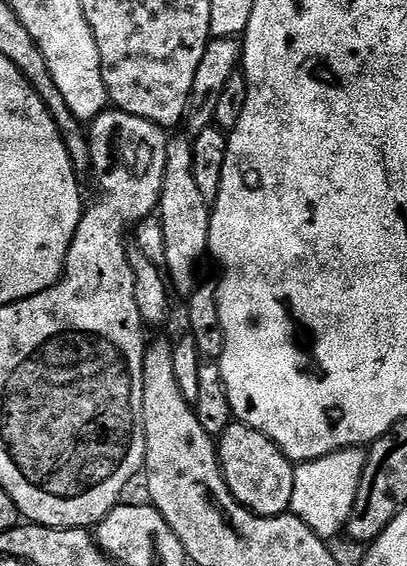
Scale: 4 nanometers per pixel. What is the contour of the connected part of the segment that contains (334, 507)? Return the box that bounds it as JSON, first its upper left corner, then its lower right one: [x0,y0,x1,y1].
[291,448,368,539]

